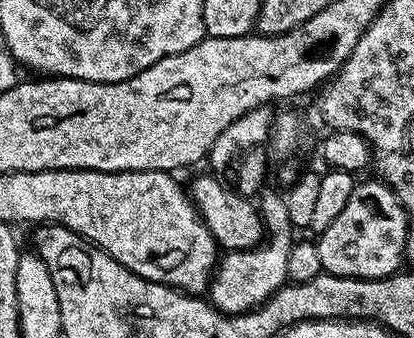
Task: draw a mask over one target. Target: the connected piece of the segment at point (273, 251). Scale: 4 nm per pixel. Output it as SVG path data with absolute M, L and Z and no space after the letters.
M279 189L267 190L258 198L258 213L264 222L266 235L264 241L249 250L227 251L217 261L206 298L219 313L245 314L247 310L255 310L289 281L286 267L294 245L294 227L286 209L284 194Z

